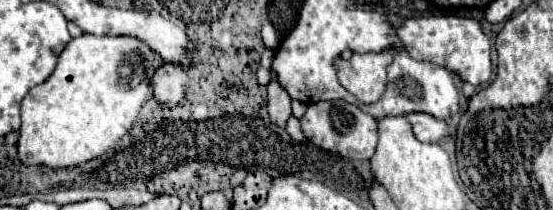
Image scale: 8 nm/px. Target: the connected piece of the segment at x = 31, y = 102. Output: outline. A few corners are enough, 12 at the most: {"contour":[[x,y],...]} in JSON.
{"contour":[[83,33],[21,103],[23,165],[107,155],[157,55]]}

